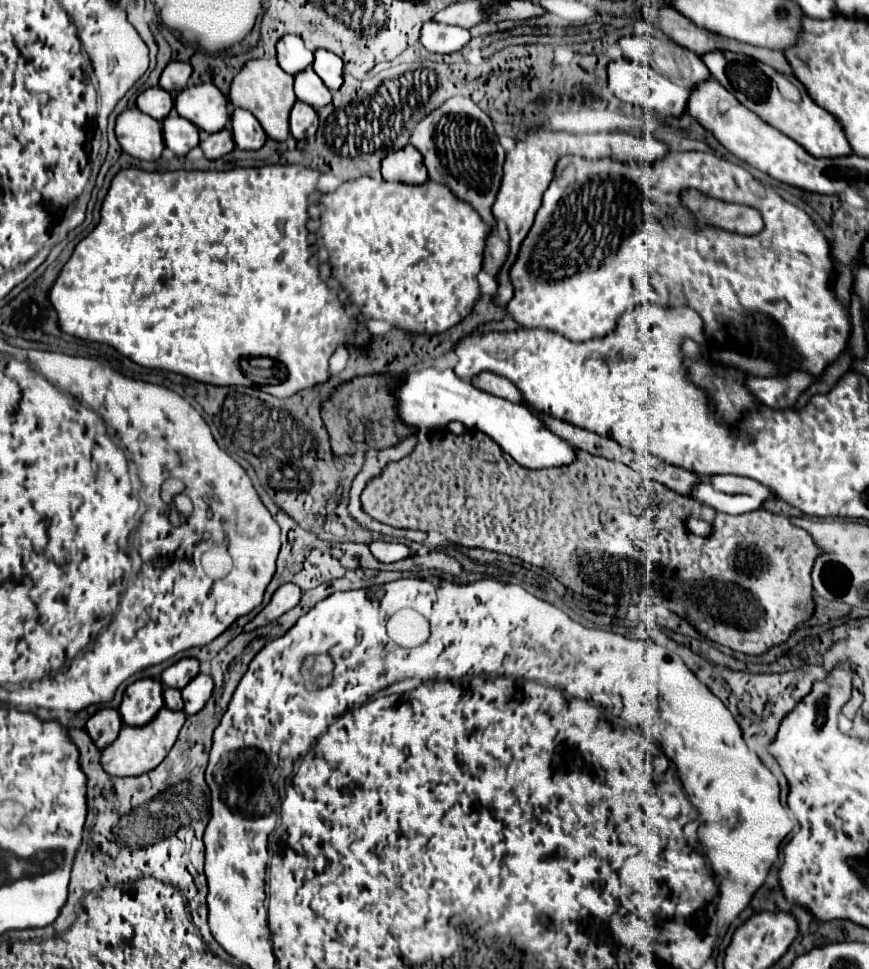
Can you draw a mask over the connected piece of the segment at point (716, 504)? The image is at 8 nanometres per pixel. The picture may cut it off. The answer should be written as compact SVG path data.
M714 475L698 483L692 497L714 507L716 511L740 515L760 509L776 495L774 491L768 491L768 487L764 487L762 483L748 477Z

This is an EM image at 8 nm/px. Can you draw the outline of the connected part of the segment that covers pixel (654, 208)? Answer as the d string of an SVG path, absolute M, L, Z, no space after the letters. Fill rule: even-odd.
M672 151L672 153L668 153L668 155L666 155L666 159L664 159L664 161L660 161L660 163L654 163L654 165L652 165L652 167L650 167L650 165L634 165L634 163L628 163L628 165L624 165L624 163L616 163L616 161L612 161L612 159L598 159L598 161L590 161L590 159L582 159L582 157L562 157L562 159L560 159L560 161L558 161L558 165L556 165L556 177L554 177L554 181L552 181L552 183L550 183L550 187L548 187L548 189L546 189L546 193L544 193L544 199L542 199L542 207L540 207L540 209L538 209L538 213L536 213L536 221L534 221L534 227L532 227L532 229L530 229L530 233L528 233L528 237L526 237L526 239L524 239L524 243L522 243L522 247L520 247L520 255L518 255L518 259L516 259L516 263L514 263L514 267L512 267L512 271L510 271L510 277L512 277L512 283L514 283L514 299L512 299L512 301L510 301L510 303L508 303L508 313L510 313L510 317L512 317L512 319L516 319L516 321L518 321L518 323L522 323L522 325L524 325L524 327L544 327L544 329L550 329L550 331L556 331L556 333L560 333L560 335L564 335L564 337L568 337L568 339L570 339L570 341L588 341L588 339L594 339L594 337L604 337L604 335L608 335L608 333L610 333L610 331L612 331L612 329L614 329L614 327L616 327L616 319L618 319L618 317L620 317L620 315L622 315L622 313L624 313L624 311L626 311L626 309L630 309L630 307L632 307L632 305L638 305L638 303L650 303L650 304L654 304L654 305L657 305L657 306L660 306L660 307L663 307L663 308L670 308L670 307L677 307L677 305L678 305L678 306L687 306L687 307L692 307L692 309L694 309L694 311L698 311L698 315L700 315L700 317L702 317L702 321L703 321L703 324L704 324L704 325L703 325L703 332L704 332L704 334L705 334L705 336L706 336L706 337L707 337L707 338L711 338L711 334L713 334L713 333L728 333L728 332L730 332L730 329L731 329L731 328L745 328L745 332L747 332L747 331L748 331L748 329L749 329L749 328L750 328L750 327L752 327L752 325L756 325L756 324L757 324L757 322L756 322L756 321L754 321L754 319L752 319L752 318L751 318L751 317L752 317L752 311L762 311L762 313L768 313L768 315L770 315L770 317L772 317L772 319L774 319L774 321L776 321L776 323L778 323L778 325L780 325L780 327L782 327L782 329L784 329L784 333L786 333L786 337L788 337L788 341L790 341L790 343L794 343L794 345L796 345L796 351L798 351L798 353L800 353L800 355L802 355L802 369L804 369L804 371L808 371L808 373L810 373L810 375L820 375L820 373L822 373L822 371L824 371L824 369L826 369L826 367L828 367L828 365L830 365L830 363L834 363L834 361L836 361L836 357L838 357L838 355L840 355L840 353L842 353L842 351L844 351L844 347L846 347L846 339L848 339L848 333L850 333L850 319L848 319L848 311L846 311L846 307L844 307L844 305L842 305L842 303L840 303L840 301L838 301L838 297L836 297L836 293L834 293L834 289L832 289L832 279L834 279L834 265L832 265L832 259L830 259L830 243L828 243L828 239L826 239L826 237L824 237L824 233L822 233L822 231L820 231L820 229L818 229L818 227L816 227L816 223L814 223L814 221L812 221L812 219L810 219L810 217L808 217L808 215L806 215L806 213L804 213L804 211L802 211L802 209L798 209L798 207L794 207L794 205L792 205L792 203L788 203L788 201L784 201L784 199L782 199L782 197L780 197L780 195L778 195L778 193L776 193L776 191L772 191L772 189L766 189L766 193L764 193L764 197L758 197L758 195L756 195L756 193L752 193L752 191L750 191L750 187L748 187L748 177L746 177L746 175L744 175L744 173L740 173L740 171L738 171L738 169L736 169L736 171L734 171L734 169L732 169L732 163L730 163L730 161L726 161L726 159L720 159L720 157L714 157L714 155L712 155L712 153L702 153L702 151L686 151L686 153L676 153L676 151ZM684 187L692 187L692 189L700 189L700 193L704 193L704 191L710 191L710 189L714 189L714 193L716 193L716 195L722 195L722 201L728 201L728 203L742 203L742 205L748 205L748 207L754 207L754 209L758 209L758 211L760 211L760 215L762 215L762 219L764 219L764 229L762 229L762 231L760 231L760 233L758 233L758 235L750 235L750 237L748 237L748 235L738 235L738 233L728 233L728 231L722 231L722 229L714 229L714 227L704 227L704 229L702 229L702 231L696 231L696 229L694 229L694 225L692 225L692 223L690 223L690 219L692 219L692 217L690 217L690 211L688 211L688 209L684 209L684 207L682 207L682 203L680 203L680 189L684 189ZM632 281L638 281L638 289L636 289L636 287L634 287L634 285L632 285Z

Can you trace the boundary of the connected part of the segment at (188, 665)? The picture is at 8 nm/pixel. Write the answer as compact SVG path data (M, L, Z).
M182 659L178 661L176 665L168 667L162 677L160 677L160 683L168 689L168 687L174 687L174 689L182 689L186 687L186 683L190 679L194 679L194 675L200 673L200 665L196 659Z

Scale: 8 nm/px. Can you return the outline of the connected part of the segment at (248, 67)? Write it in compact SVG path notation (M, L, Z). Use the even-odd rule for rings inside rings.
M252 59L232 79L228 97L234 103L234 107L242 107L242 109L250 111L262 123L262 127L270 139L286 141L290 135L288 113L292 109L292 103L296 101L292 85L294 85L294 77L284 73L280 69L280 65L276 63L276 59Z

